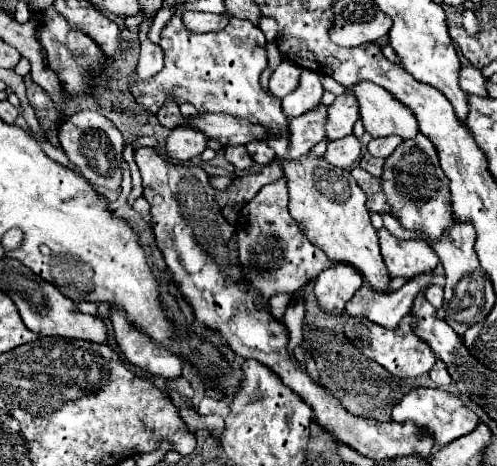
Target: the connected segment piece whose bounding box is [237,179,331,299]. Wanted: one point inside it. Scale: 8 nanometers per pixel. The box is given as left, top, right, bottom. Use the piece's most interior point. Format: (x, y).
(276, 256)

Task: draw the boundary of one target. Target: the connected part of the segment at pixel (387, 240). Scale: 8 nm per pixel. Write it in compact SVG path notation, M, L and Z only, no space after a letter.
M385 227L379 229L379 245L391 277L411 279L421 273L433 271L439 263L437 253L433 253L433 247L423 239L403 241L393 237Z

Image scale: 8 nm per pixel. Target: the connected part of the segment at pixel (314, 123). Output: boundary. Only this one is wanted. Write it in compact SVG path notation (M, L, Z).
M321 103L309 113L303 113L301 117L291 119L289 123L289 131L291 131L289 159L297 159L303 153L309 153L313 145L325 139L325 117L327 117L327 107Z

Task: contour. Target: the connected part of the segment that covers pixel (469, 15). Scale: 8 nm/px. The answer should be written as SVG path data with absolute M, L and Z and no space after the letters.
M465 9L463 11L463 27L465 27L465 31L469 33L469 35L477 35L479 33L479 17L477 17L477 13L473 11L473 9Z

